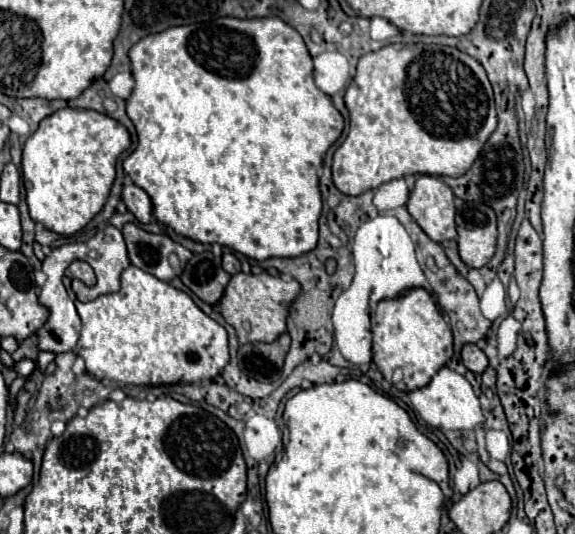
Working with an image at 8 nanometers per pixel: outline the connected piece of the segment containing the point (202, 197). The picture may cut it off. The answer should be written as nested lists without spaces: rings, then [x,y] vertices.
[[[219,17],[211,23],[179,25],[169,27],[161,33],[153,33],[137,41],[129,49],[135,89],[127,101],[127,115],[137,129],[137,149],[123,161],[125,173],[139,185],[153,203],[153,215],[159,223],[171,227],[175,233],[189,237],[193,241],[211,245],[219,243],[229,247],[249,259],[269,259],[269,257],[297,257],[311,251],[317,245],[317,221],[321,215],[321,193],[319,193],[319,169],[323,165],[323,155],[339,139],[343,131],[343,117],[333,107],[331,99],[317,89],[313,81],[313,61],[303,43],[303,37],[279,17],[261,19],[235,19]]]

